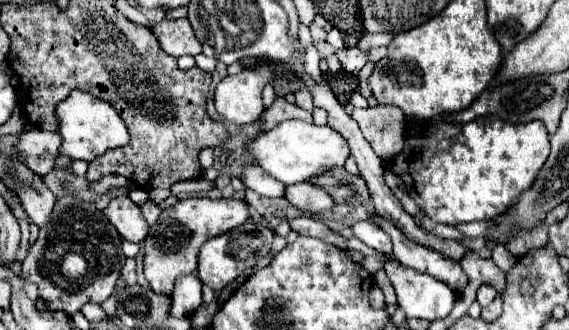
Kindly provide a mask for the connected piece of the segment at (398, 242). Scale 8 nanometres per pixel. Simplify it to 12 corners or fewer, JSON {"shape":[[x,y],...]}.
{"shape":[[371,219],[391,237],[393,259],[433,275],[455,293],[469,279],[459,263],[407,239],[391,221]]}

